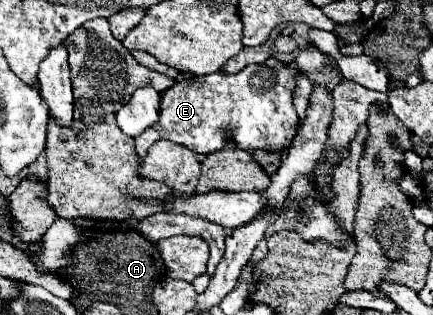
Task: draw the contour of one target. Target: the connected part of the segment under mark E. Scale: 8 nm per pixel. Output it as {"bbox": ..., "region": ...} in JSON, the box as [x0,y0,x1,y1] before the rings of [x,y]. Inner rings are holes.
{"bbox":[154,44,332,154],"region":[[[310,44],[289,64],[278,58],[268,58],[266,62],[250,64],[236,74],[214,72],[180,80],[164,92],[160,120],[154,124],[154,130],[160,138],[182,144],[196,154],[220,150],[230,136],[242,150],[288,148],[298,130],[298,114],[292,106],[292,70],[294,76],[298,76],[302,68],[326,66],[332,66],[332,58]]]}

